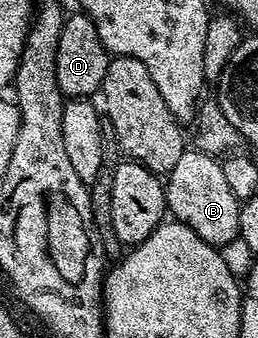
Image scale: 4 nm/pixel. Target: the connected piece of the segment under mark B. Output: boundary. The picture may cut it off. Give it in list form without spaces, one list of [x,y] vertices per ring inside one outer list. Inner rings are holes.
[[[188,148],[176,160],[176,168],[172,168],[164,182],[166,188],[166,209],[177,221],[184,223],[200,240],[210,246],[219,248],[229,244],[234,238],[239,237],[238,221],[240,220],[240,200],[236,192],[232,192],[228,179],[224,177],[222,162],[213,154],[205,154],[199,150]]]

